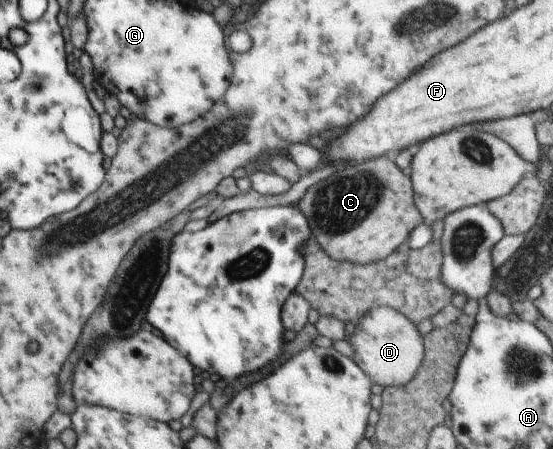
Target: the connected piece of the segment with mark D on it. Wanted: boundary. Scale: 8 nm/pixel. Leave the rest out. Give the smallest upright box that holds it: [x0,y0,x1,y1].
[349,306,424,387]

